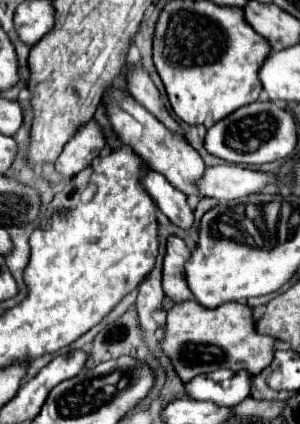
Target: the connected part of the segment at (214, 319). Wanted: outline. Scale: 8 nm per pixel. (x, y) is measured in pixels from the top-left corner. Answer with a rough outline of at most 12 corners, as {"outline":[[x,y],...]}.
{"outline":[[250,308],[168,310],[160,346],[182,382],[218,368],[254,376],[274,338]]}

